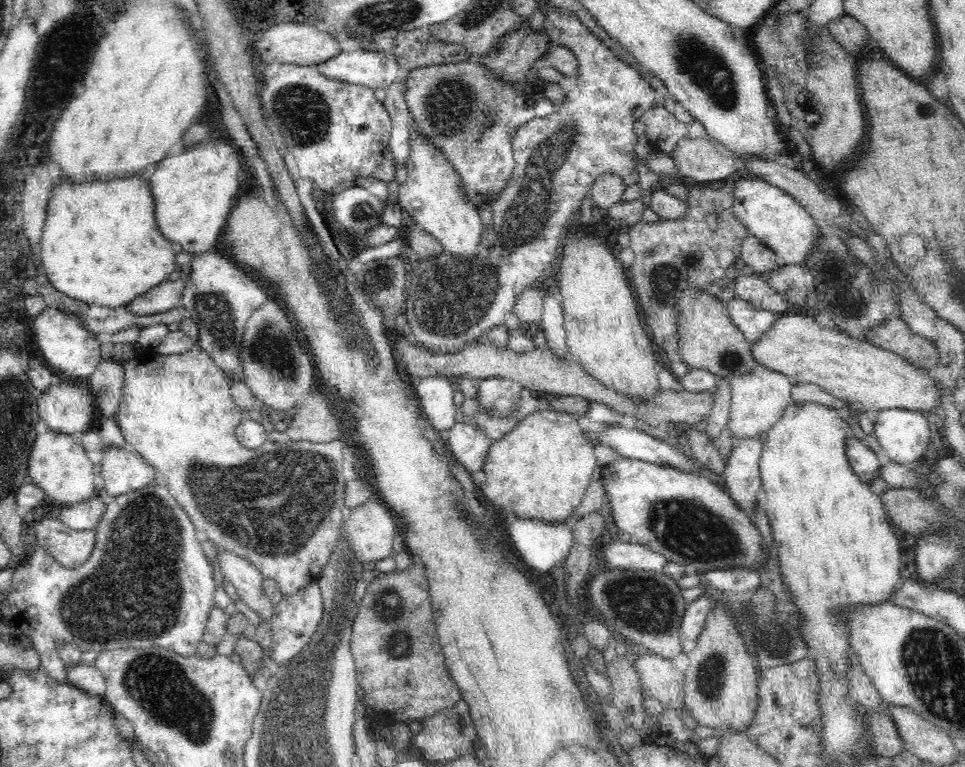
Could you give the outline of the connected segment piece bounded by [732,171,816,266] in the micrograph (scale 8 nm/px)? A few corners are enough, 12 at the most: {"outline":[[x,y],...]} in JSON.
{"outline":[[739,173],[733,216],[801,266],[816,220],[780,187]]}

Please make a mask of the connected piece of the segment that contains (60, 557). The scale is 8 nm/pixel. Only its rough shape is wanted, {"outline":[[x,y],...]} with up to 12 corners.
{"outline":[[59,518],[40,520],[34,534],[66,569],[95,550],[93,530],[72,530]]}

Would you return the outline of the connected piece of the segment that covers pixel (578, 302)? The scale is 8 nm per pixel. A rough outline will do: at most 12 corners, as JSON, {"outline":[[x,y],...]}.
{"outline":[[578,232],[557,273],[566,346],[644,402],[656,354],[624,266]]}

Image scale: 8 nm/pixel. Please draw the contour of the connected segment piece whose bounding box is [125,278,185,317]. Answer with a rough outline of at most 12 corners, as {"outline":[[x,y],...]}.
{"outline":[[185,278],[160,282],[125,304],[138,317],[168,312]]}

